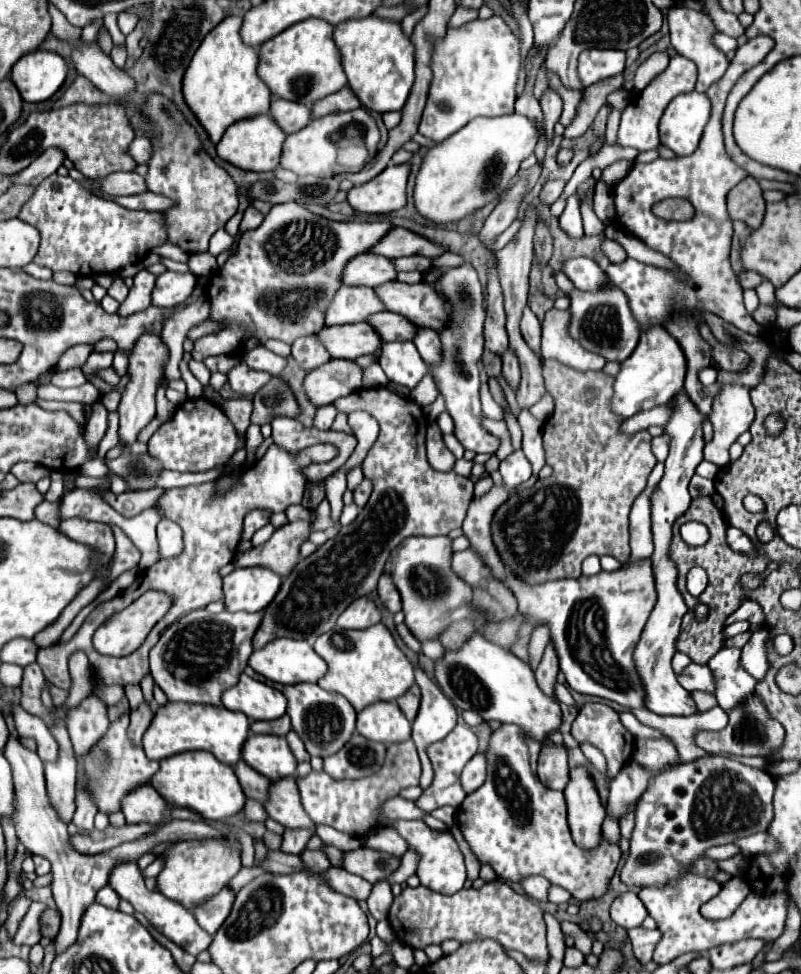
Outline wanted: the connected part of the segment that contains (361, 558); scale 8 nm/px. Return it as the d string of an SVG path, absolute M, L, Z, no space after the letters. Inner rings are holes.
M377 387L377 389L359 389L359 391L355 391L347 397L337 399L333 405L337 407L337 411L341 411L345 415L349 415L351 411L367 411L377 419L377 423L381 427L377 441L373 443L367 459L363 461L363 473L367 477L371 477L373 493L371 493L367 505L361 509L359 517L351 525L341 527L337 537L329 539L313 555L299 561L295 565L295 569L283 579L277 597L265 609L261 625L259 625L259 629L253 637L253 649L263 649L269 641L273 641L277 637L305 639L305 641L313 643L319 635L333 629L337 617L347 609L347 605L351 601L355 601L359 597L365 597L367 593L371 593L377 587L377 581L383 573L383 565L385 565L389 553L405 537L411 537L411 535L447 535L449 531L459 529L463 519L465 519L467 507L473 499L473 485L475 483L469 477L461 477L461 475L451 473L451 471L449 473L435 471L429 465L427 455L425 455L427 417L415 401L411 403L411 399L399 397L385 387Z

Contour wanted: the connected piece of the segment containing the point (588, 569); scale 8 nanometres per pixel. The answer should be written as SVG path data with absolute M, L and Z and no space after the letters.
M589 556L582 564L582 574L591 577L595 573L601 573L600 559L598 556Z

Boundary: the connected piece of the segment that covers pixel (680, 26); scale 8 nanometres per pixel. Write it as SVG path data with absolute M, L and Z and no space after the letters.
M671 7L667 21L669 21L669 29L671 29L671 45L675 47L675 51L679 55L691 59L699 69L699 79L697 79L695 89L701 93L707 91L713 83L717 83L723 77L723 73L729 65L727 57L713 45L713 35L719 33L713 19L703 11L695 11L695 9L687 9L687 7Z

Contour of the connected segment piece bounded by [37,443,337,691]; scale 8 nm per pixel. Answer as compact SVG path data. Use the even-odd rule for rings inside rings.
M277 443L269 445L267 453L249 469L245 469L239 475L239 481L231 485L225 493L217 493L217 481L211 483L201 483L201 485L191 485L191 487L181 487L181 489L167 489L155 503L155 509L161 513L163 519L175 521L183 529L183 543L185 549L179 557L169 559L169 561L159 561L153 567L145 569L139 579L133 583L133 587L125 589L121 595L127 593L137 593L135 585L139 585L141 591L149 589L159 589L163 593L171 595L171 609L169 613L151 629L143 645L133 651L127 657L105 657L99 655L93 649L91 637L95 633L95 619L87 619L81 629L73 635L69 643L55 643L51 647L39 649L37 653L37 663L43 669L45 679L51 685L57 685L65 691L71 689L71 677L67 671L67 659L73 651L81 649L87 653L89 663L97 675L97 679L103 685L129 685L129 683L139 683L145 675L149 675L149 651L153 645L159 641L159 635L163 629L167 629L171 623L175 623L179 617L185 613L191 613L193 609L203 609L207 607L213 599L223 597L221 589L221 577L219 577L219 567L227 565L233 561L235 549L241 539L241 527L243 527L243 517L253 511L253 509L268 509L274 513L282 512L289 505L301 504L303 491L307 485L307 477L303 475L303 469L307 469L313 461L329 461L337 455L337 449L333 445L311 445L299 453L289 453L287 449L281 449Z

